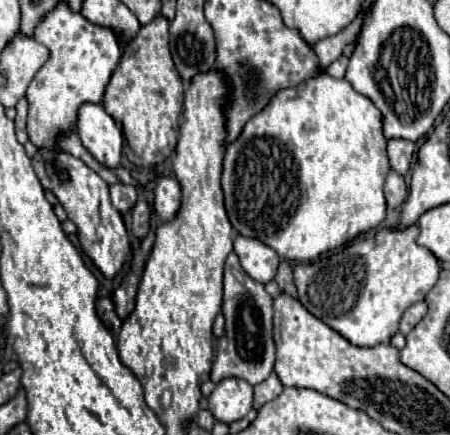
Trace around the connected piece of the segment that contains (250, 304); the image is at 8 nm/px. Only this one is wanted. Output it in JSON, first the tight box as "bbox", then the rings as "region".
{"bbox":[212,252,274,386],"region":[[[232,252],[224,266],[224,306],[222,314],[226,318],[224,336],[220,338],[218,352],[212,364],[212,382],[222,378],[244,378],[252,386],[266,380],[274,368],[274,340],[272,340],[272,296],[264,290],[264,284],[250,278]]]}

